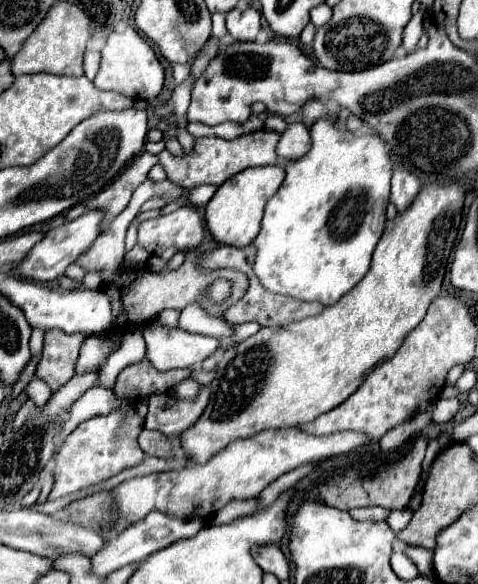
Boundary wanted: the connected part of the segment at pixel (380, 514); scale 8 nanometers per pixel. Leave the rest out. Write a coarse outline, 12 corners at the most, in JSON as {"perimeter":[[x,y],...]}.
{"perimeter":[[355,507],[355,519],[385,521],[389,511],[381,507]]}

